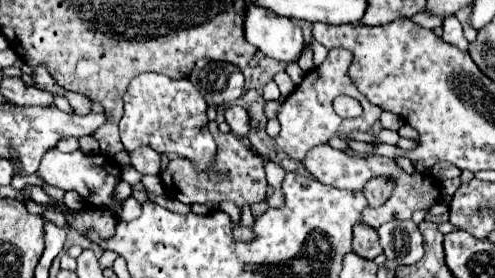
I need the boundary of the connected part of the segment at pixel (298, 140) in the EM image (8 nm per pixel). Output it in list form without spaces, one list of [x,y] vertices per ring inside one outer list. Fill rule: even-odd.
[[[333,48],[329,50],[327,54],[327,60],[313,68],[311,72],[305,74],[303,82],[287,96],[287,100],[283,102],[283,108],[277,116],[279,124],[281,124],[281,132],[279,136],[275,138],[275,142],[279,144],[279,148],[293,160],[303,160],[307,154],[309,154],[309,148],[315,148],[315,146],[321,146],[321,144],[327,144],[333,136],[345,136],[349,140],[349,134],[351,132],[369,132],[371,126],[379,120],[381,116],[381,108],[377,108],[375,104],[371,104],[369,100],[365,100],[357,88],[351,84],[349,76],[347,76],[347,68],[353,60],[353,54],[345,48]],[[337,96],[351,96],[351,98],[357,98],[363,106],[363,114],[359,118],[341,118],[335,114],[333,110],[333,100]]]

